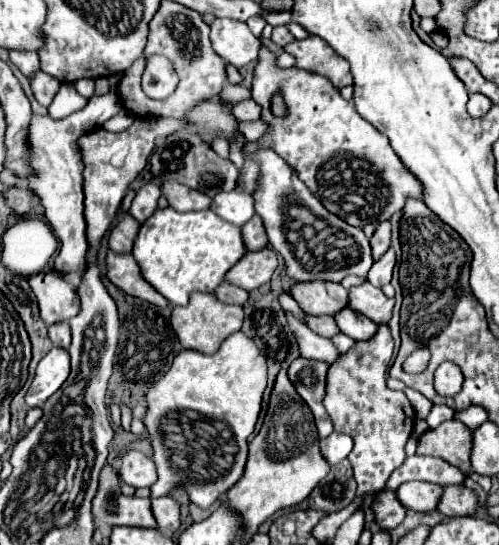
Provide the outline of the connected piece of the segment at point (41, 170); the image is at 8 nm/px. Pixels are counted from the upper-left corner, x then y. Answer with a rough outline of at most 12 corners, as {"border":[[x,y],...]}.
{"border":[[115,92],[33,116],[29,188],[59,238],[55,270],[87,270],[75,140],[121,110]]}

